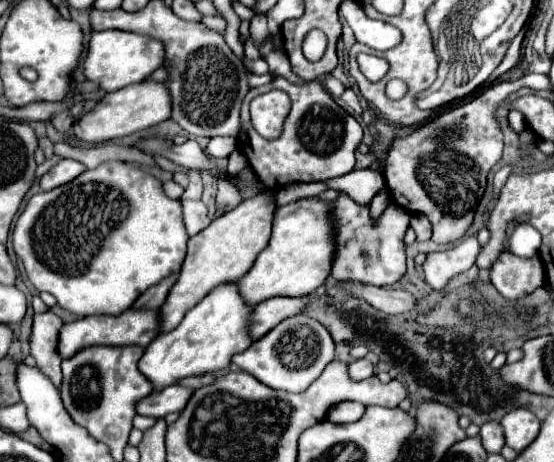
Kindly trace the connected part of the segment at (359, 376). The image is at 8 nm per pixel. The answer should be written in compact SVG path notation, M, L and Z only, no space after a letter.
M360 358L360 360L356 360L356 362L350 364L350 370L348 372L350 372L350 376L354 380L364 380L364 378L368 378L368 376L374 374L374 366L372 366L370 360Z

